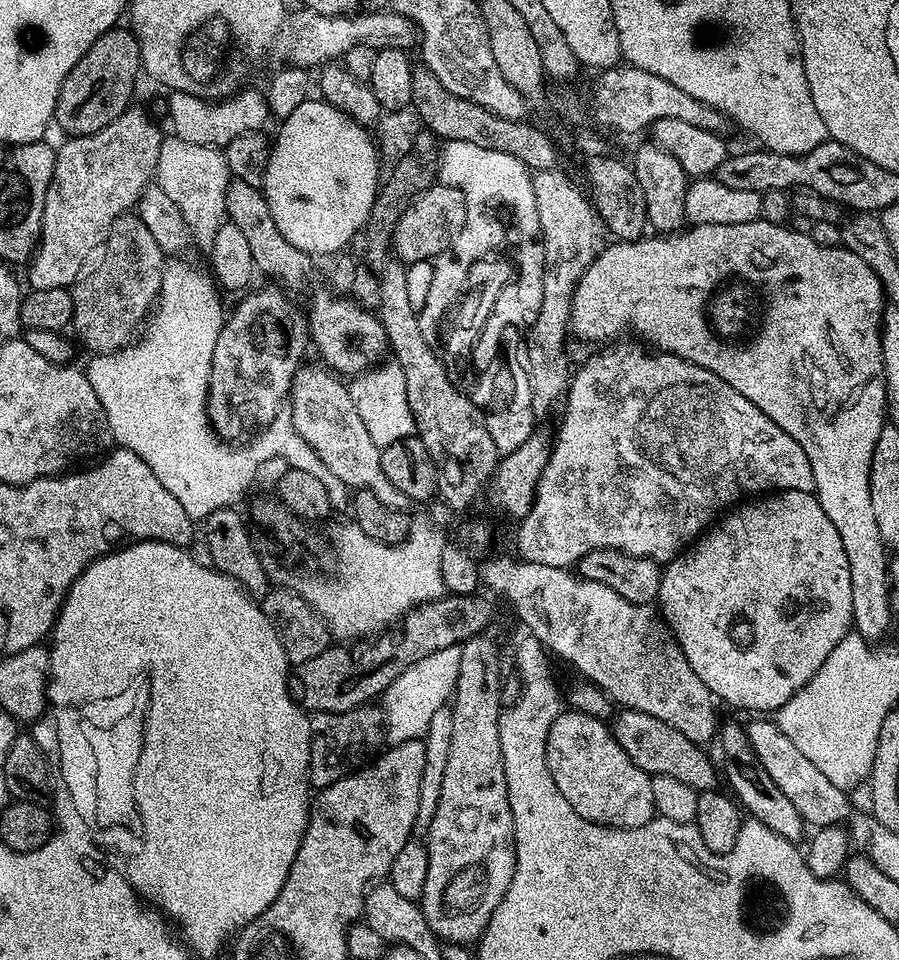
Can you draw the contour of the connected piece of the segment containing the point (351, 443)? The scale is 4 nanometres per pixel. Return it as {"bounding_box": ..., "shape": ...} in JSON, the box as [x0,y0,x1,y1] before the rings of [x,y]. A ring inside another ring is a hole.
{"bounding_box":[290,366,409,510],"shape":[[[301,366],[292,378],[290,419],[294,430],[307,442],[310,450],[318,454],[326,470],[330,470],[330,474],[334,474],[334,478],[342,481],[348,489],[370,490],[370,494],[374,494],[378,502],[386,502],[388,508],[404,510],[409,507],[406,494],[402,494],[402,490],[394,490],[394,486],[390,486],[390,478],[382,474],[381,447],[370,438],[370,433],[354,406],[349,385],[327,367],[308,367]]]}

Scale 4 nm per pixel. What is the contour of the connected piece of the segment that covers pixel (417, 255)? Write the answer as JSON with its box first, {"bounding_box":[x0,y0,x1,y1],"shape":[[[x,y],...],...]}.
{"bounding_box":[390,182,466,266],"shape":[[[439,182],[430,185],[424,192],[417,194],[406,206],[406,214],[398,218],[392,231],[390,248],[394,251],[395,259],[407,266],[423,260],[432,262],[452,246],[454,238],[466,226],[466,198],[464,192],[449,184]]]}

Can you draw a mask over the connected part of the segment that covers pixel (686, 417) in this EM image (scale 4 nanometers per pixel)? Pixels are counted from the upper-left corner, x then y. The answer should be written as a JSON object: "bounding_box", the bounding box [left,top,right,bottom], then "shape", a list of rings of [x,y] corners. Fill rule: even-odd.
{"bounding_box":[516,342,814,569],"shape":[[[612,342],[601,347],[597,351],[601,351],[597,356],[590,357],[577,372],[575,369],[571,373],[566,399],[562,404],[564,417],[560,420],[560,429],[554,432],[552,453],[546,462],[546,470],[542,470],[534,502],[519,521],[520,529],[516,532],[516,548],[520,551],[517,553],[521,560],[542,562],[542,566],[571,569],[586,553],[599,548],[613,548],[638,558],[650,558],[663,566],[680,555],[725,509],[735,505],[741,498],[788,490],[812,492],[814,489],[814,470],[810,470],[810,462],[802,446],[798,446],[798,442],[794,442],[794,438],[790,438],[786,430],[782,430],[770,418],[766,418],[766,414],[762,414],[762,410],[758,410],[754,402],[742,398],[738,390],[722,382],[722,378],[710,374],[710,370],[702,370],[697,364],[686,362],[670,352],[645,350],[639,343],[624,343]]]}

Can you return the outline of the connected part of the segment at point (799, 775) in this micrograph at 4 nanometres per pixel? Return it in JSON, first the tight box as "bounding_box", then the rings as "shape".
{"bounding_box":[747,718,852,828],"shape":[[[756,718],[753,724],[747,725],[750,746],[756,755],[756,761],[774,778],[774,786],[794,802],[794,810],[805,822],[805,825],[815,826],[816,828],[831,828],[843,825],[844,819],[852,812],[852,804],[848,801],[849,793],[845,789],[834,786],[810,758],[806,758],[798,751],[798,746],[782,734],[775,723],[768,718]]]}

